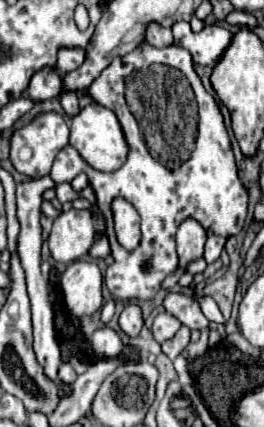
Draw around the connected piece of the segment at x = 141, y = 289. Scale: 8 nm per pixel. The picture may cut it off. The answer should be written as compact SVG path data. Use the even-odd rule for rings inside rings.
M142 42L136 50L128 52L126 56L114 58L112 64L108 68L102 70L102 74L92 82L92 86L88 88L88 94L102 106L110 108L120 126L122 132L126 136L128 142L128 158L124 162L124 166L116 172L98 172L94 168L90 168L82 156L76 152L76 149L70 144L64 147L54 160L54 166L50 170L50 178L60 184L60 182L72 182L74 176L78 176L80 172L84 172L90 180L90 186L96 194L96 202L100 206L100 212L104 216L104 224L106 224L106 236L110 240L110 248L112 248L112 256L114 256L114 264L108 266L106 274L104 274L104 282L110 290L110 294L118 300L150 300L154 298L154 294L160 290L160 282L164 280L164 276L172 274L178 268L178 256L176 256L176 230L178 224L182 224L186 218L194 218L200 220L200 224L220 236L234 236L244 228L244 220L246 220L246 212L248 212L248 190L244 188L244 184L238 178L238 168L236 168L236 160L230 148L230 138L224 126L224 118L222 112L216 104L216 100L204 90L198 74L194 72L192 66L192 56L188 50L178 48L178 46L166 46L166 48L154 48L148 42ZM154 62L178 68L192 84L194 94L196 94L196 102L198 102L198 138L196 138L196 148L190 156L188 162L184 162L178 170L170 172L166 166L162 166L158 160L154 160L148 154L148 148L142 142L140 136L140 128L136 118L130 114L126 102L124 102L124 78L140 68L140 66L150 66ZM114 196L124 196L140 214L142 218L142 240L140 246L132 252L124 250L114 234L114 224L112 224L112 210L110 210L110 202ZM150 258L150 270L144 272L142 270L142 262Z

